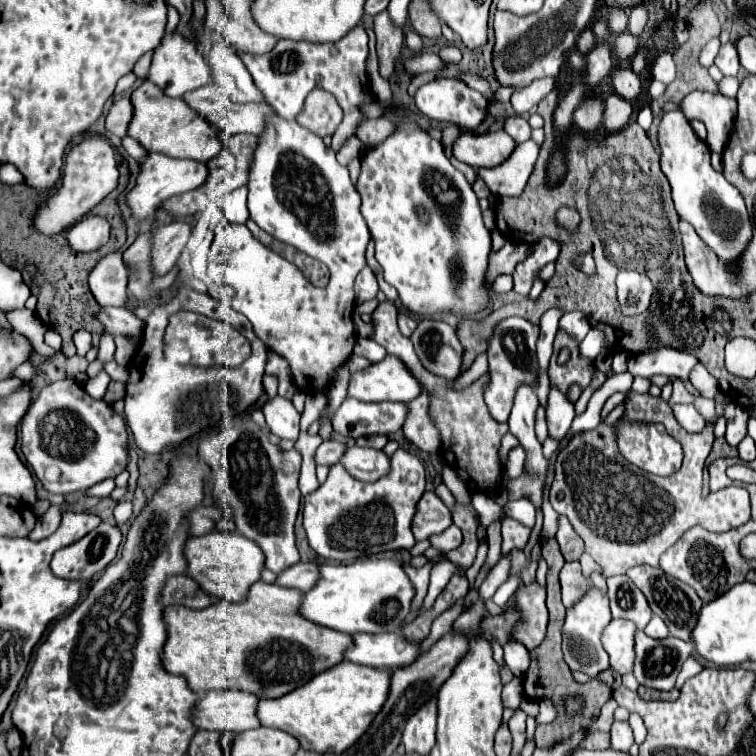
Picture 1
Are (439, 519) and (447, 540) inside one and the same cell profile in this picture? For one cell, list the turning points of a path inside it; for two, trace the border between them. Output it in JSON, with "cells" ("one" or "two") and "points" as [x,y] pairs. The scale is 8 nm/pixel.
{"cells":"two","points":[[428,539],[434,534],[443,532],[453,523]]}

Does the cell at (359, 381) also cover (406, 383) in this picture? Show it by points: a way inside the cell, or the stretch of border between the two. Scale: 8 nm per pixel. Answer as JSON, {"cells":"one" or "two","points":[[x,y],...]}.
{"cells":"one","points":[[385,377]]}

